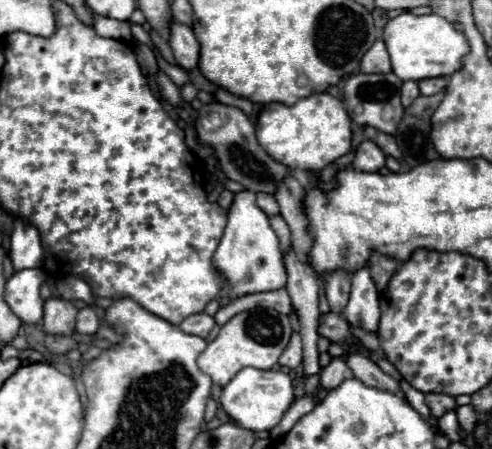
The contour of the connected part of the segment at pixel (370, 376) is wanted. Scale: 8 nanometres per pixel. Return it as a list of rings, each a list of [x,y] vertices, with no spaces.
[[[360,352],[348,356],[348,366],[352,368],[356,378],[364,380],[364,384],[380,384],[380,388],[400,388],[390,374],[382,372],[376,362],[372,362],[368,356]]]

